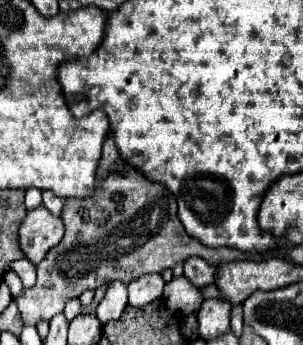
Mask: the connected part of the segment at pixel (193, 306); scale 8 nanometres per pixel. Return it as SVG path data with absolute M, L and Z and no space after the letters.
M174 277L170 283L166 283L164 303L176 315L196 313L200 309L202 301L204 301L202 293L186 277Z

